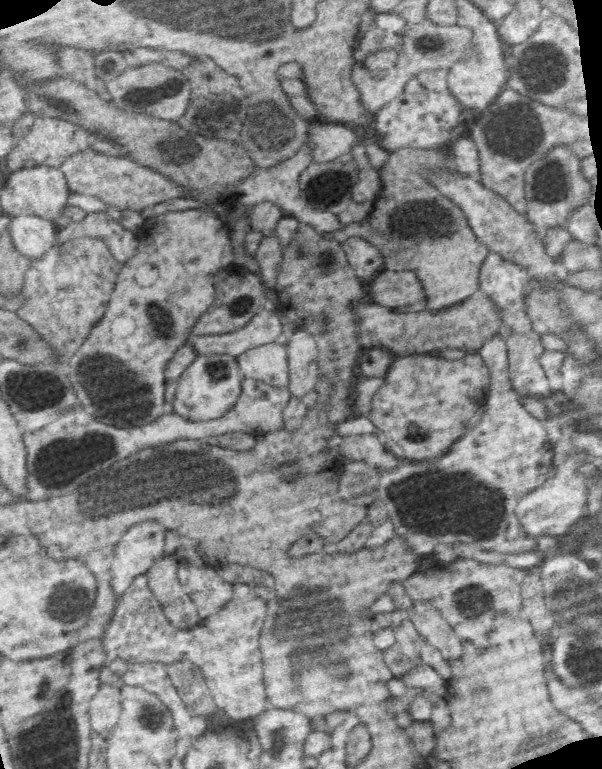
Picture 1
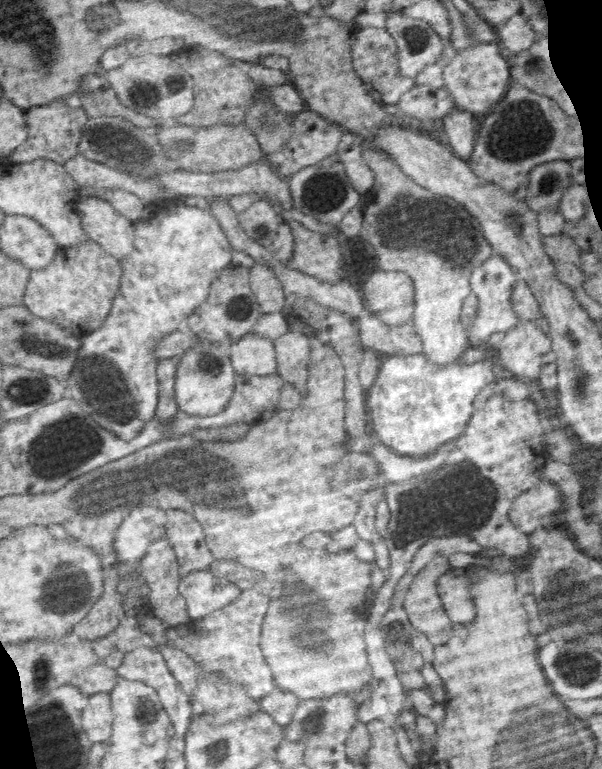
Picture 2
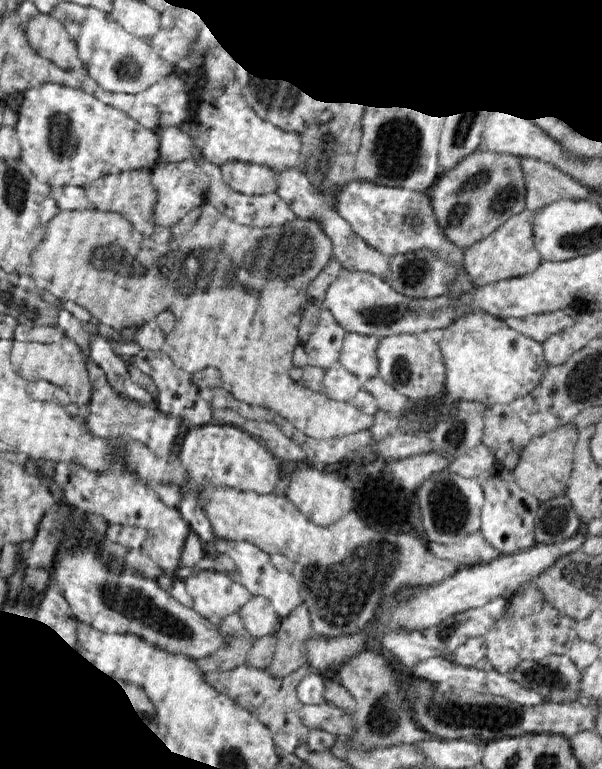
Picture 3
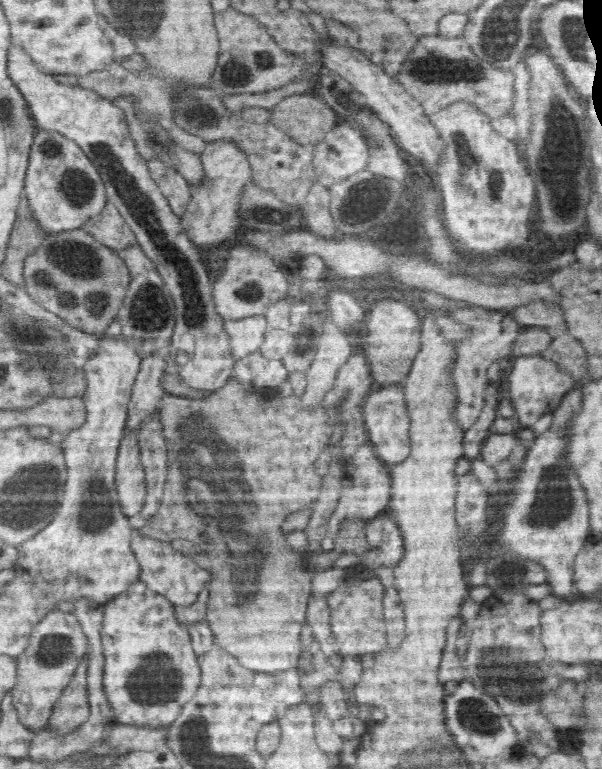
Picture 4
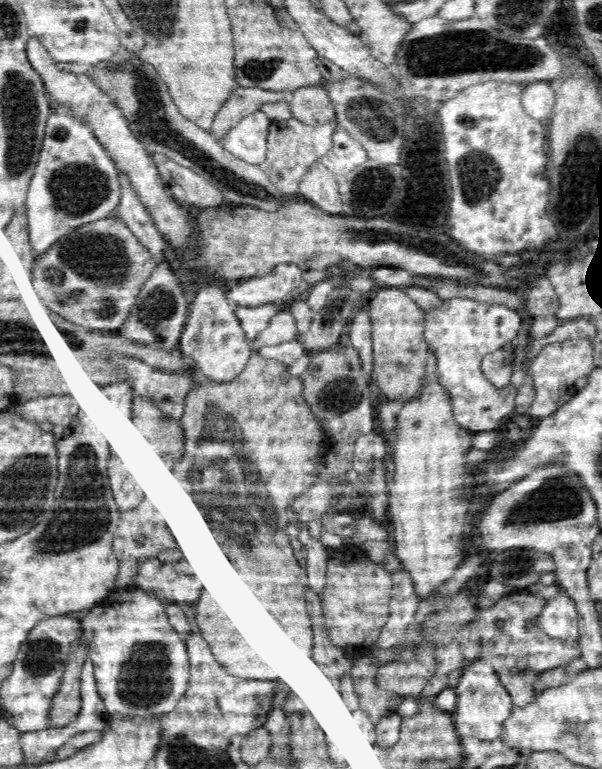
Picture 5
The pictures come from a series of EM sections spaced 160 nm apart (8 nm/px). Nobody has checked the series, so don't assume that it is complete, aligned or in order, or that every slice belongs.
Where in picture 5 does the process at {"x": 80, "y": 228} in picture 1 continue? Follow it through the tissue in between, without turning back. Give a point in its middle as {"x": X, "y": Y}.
{"x": 187, "y": 186}

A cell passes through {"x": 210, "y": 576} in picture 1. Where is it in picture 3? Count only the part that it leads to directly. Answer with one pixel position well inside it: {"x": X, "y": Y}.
{"x": 181, "y": 187}

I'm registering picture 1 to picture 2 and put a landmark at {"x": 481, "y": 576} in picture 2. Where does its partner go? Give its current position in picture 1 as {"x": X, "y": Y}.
{"x": 482, "y": 575}

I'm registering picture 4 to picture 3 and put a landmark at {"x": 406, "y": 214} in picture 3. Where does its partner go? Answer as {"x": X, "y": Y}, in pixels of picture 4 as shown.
{"x": 105, "y": 341}

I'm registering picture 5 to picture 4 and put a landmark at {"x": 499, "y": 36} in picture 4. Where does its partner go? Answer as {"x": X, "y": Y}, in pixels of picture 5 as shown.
{"x": 525, "y": 17}

